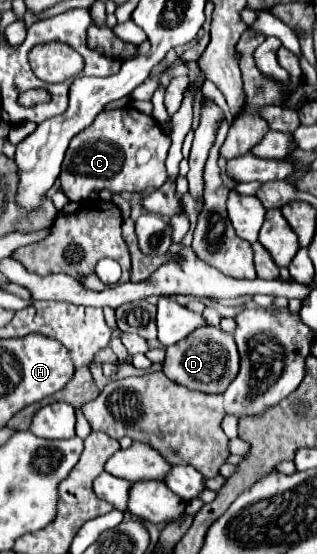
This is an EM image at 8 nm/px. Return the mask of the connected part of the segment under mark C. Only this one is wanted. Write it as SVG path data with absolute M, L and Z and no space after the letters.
M133 107L103 111L95 121L75 135L61 167L61 189L69 201L85 201L91 191L107 189L111 193L145 193L159 189L167 181L165 159L171 147L169 135L151 117Z

